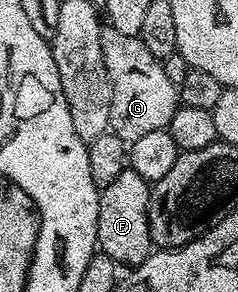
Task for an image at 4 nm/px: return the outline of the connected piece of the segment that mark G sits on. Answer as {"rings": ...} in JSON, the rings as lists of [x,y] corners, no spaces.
{"rings":[[[109,25],[102,28],[102,52],[106,72],[110,78],[110,96],[112,97],[110,131],[124,140],[133,141],[136,137],[144,137],[144,133],[169,128],[180,104],[177,86],[172,81],[168,81],[162,68],[162,60],[152,57],[152,53],[148,53],[148,45],[144,45],[144,41],[138,36],[120,33],[120,29]]]}

